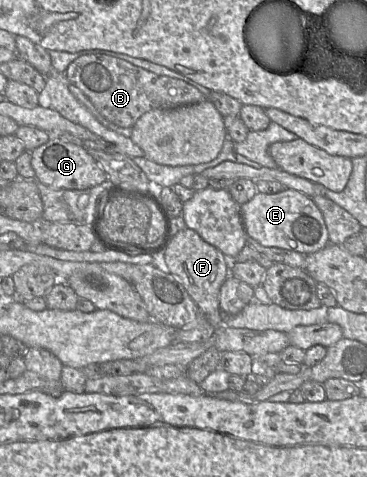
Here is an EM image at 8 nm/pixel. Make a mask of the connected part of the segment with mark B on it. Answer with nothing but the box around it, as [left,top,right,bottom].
[63,54,206,128]

